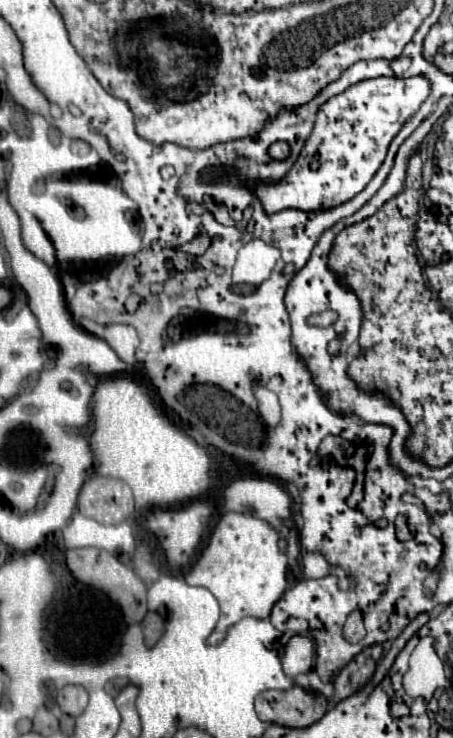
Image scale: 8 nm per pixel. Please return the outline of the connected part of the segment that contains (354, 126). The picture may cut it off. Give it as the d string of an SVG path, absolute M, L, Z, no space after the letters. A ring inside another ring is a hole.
M381 76L381 78L361 80L349 86L349 90L329 98L329 102L319 106L315 126L297 162L291 166L285 178L281 178L279 182L257 182L255 184L255 196L261 200L263 210L267 214L289 210L289 208L303 210L303 212L311 212L317 208L329 210L357 196L367 186L367 182L373 178L373 174L379 170L391 140L397 136L397 132L407 122L407 118L411 118L419 110L419 106L425 102L429 92L431 92L431 82L425 76L411 76L411 78ZM313 162L317 162L317 168L311 168Z

